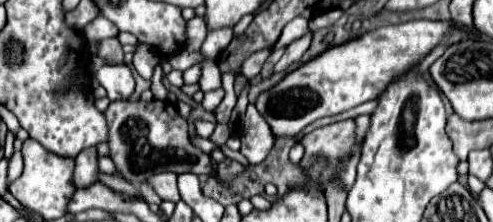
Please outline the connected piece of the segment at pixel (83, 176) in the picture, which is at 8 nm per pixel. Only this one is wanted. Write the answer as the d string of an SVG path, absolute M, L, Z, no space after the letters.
M97 147L85 149L75 157L75 171L73 171L73 185L75 189L91 187L91 183L99 183L99 153Z

